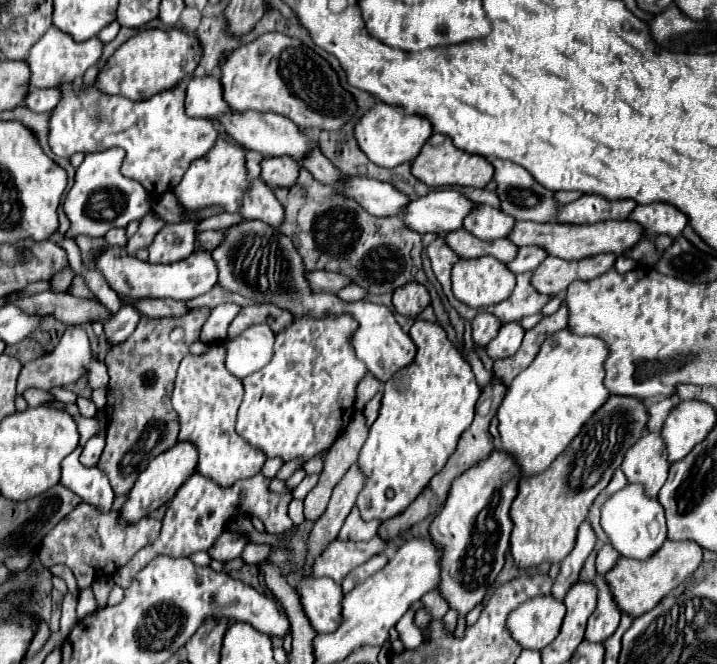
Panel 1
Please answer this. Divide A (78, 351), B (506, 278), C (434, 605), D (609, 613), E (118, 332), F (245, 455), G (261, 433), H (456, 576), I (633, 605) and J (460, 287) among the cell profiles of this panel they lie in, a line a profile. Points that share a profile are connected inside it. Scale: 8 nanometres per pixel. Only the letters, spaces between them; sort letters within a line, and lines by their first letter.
A
B J
C
D
E
F
G
H
I

